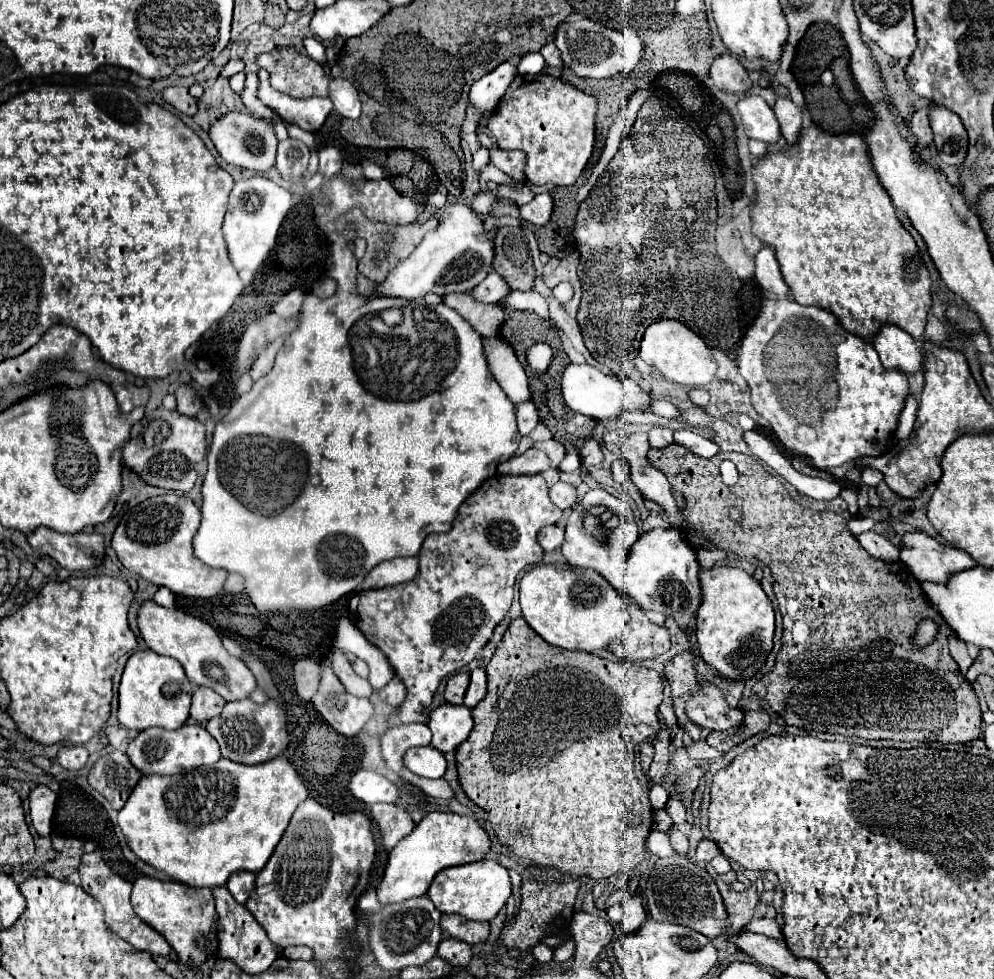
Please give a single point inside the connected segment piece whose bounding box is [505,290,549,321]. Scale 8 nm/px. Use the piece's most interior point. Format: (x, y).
(530, 301)

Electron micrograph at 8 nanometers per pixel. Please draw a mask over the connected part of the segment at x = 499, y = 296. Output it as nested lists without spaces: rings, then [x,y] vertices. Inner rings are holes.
[[[495,270],[489,272],[487,278],[479,286],[475,286],[471,290],[473,298],[477,298],[479,302],[491,302],[491,304],[501,302],[507,294],[509,294],[509,286],[507,286],[507,282]]]

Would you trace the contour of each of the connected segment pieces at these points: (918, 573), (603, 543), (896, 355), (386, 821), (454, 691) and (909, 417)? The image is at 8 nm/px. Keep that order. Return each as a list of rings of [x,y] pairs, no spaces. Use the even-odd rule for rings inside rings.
[[[913,530],[901,538],[901,562],[917,580],[947,582],[949,574],[975,566],[975,560],[955,548],[943,546],[933,536]]]
[[[589,490],[581,502],[573,506],[573,512],[565,526],[565,542],[561,546],[565,560],[571,566],[593,568],[601,572],[619,592],[625,592],[625,562],[639,536],[637,524],[633,522],[633,510],[627,502],[615,498],[607,490]]]
[[[885,326],[873,340],[873,346],[887,370],[899,370],[905,376],[921,372],[921,352],[917,342],[895,326]]]
[[[373,804],[371,816],[381,828],[383,844],[387,850],[391,850],[401,838],[411,834],[411,830],[415,828],[411,814],[395,804]]]
[[[469,672],[453,674],[453,676],[447,680],[447,686],[445,686],[445,692],[443,692],[445,700],[451,702],[451,704],[461,704],[467,686],[469,686]]]
[[[907,398],[907,404],[901,412],[901,420],[899,420],[899,426],[895,430],[895,436],[899,440],[903,438],[909,438],[911,430],[913,430],[913,424],[915,424],[915,414],[917,414],[917,400],[915,398]]]

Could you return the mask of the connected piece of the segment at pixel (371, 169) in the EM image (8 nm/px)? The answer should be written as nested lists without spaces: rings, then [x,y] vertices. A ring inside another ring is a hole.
[[[365,160],[361,166],[363,166],[363,174],[365,174],[365,178],[385,178],[385,170],[383,170],[381,166],[377,166],[375,162]]]

